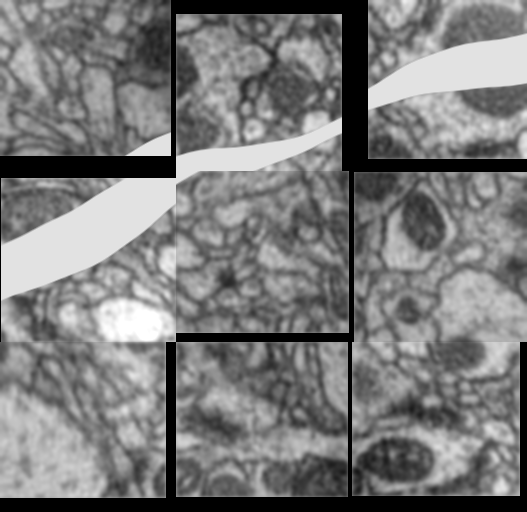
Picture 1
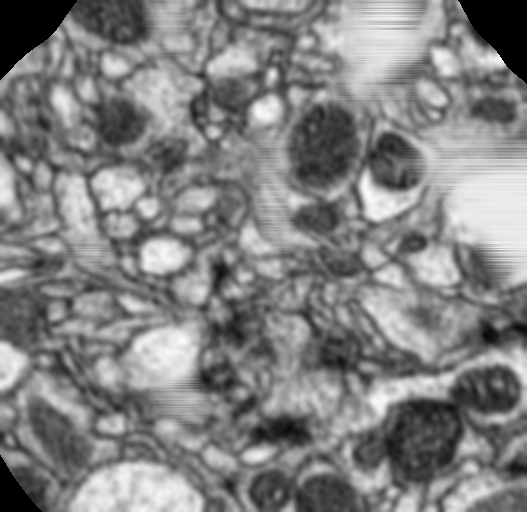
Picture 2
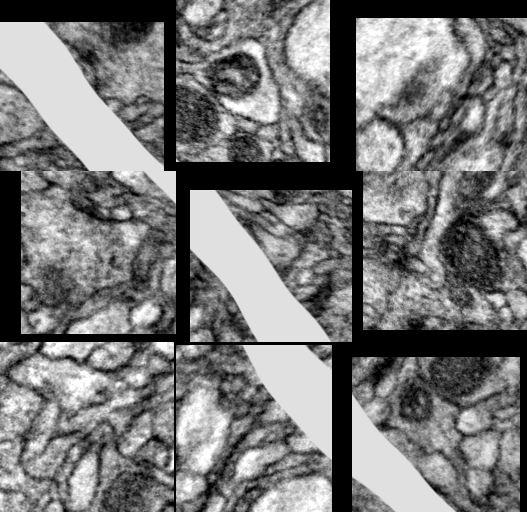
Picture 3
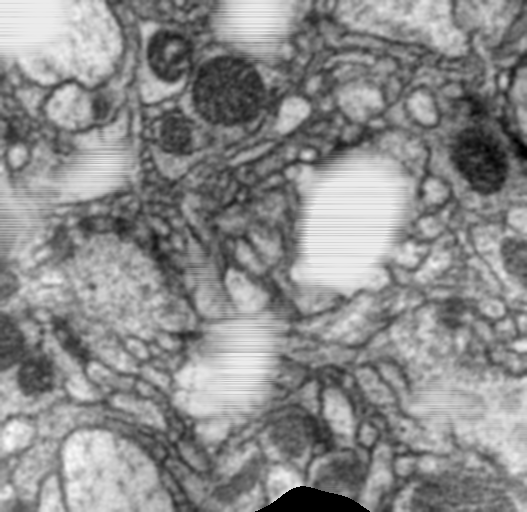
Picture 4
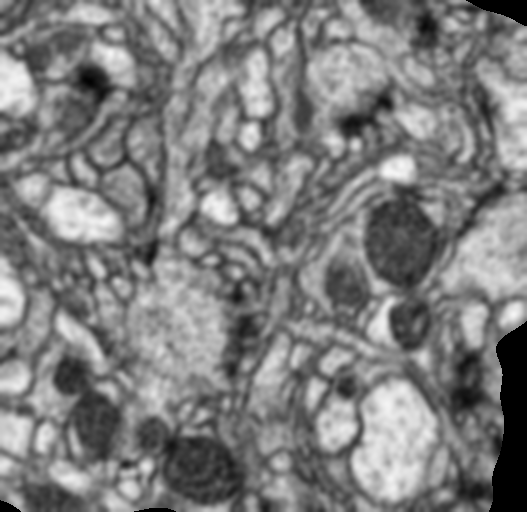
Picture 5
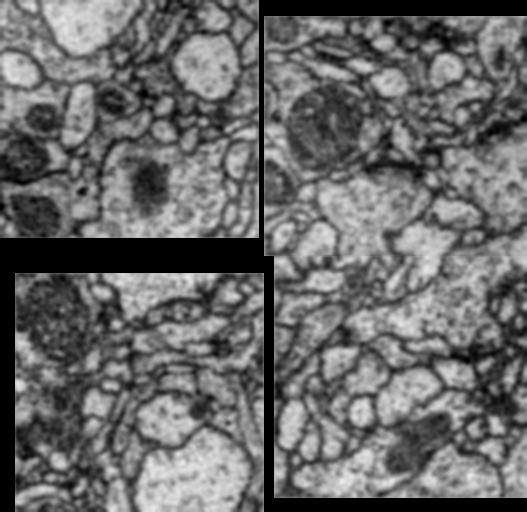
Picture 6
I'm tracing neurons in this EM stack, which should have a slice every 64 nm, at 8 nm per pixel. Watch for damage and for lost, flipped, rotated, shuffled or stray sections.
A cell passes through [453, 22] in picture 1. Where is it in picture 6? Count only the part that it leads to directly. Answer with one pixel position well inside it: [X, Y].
[366, 208]

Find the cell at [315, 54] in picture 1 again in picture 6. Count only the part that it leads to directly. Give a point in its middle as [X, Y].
[447, 67]

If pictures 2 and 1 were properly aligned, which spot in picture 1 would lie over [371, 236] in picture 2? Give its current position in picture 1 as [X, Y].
[380, 283]

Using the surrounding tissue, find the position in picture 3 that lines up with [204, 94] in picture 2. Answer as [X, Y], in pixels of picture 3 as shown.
[75, 194]

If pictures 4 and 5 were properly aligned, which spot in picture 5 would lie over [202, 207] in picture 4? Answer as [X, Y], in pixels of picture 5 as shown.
[281, 243]

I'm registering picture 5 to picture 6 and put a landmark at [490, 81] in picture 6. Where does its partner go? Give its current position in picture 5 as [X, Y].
[436, 93]

